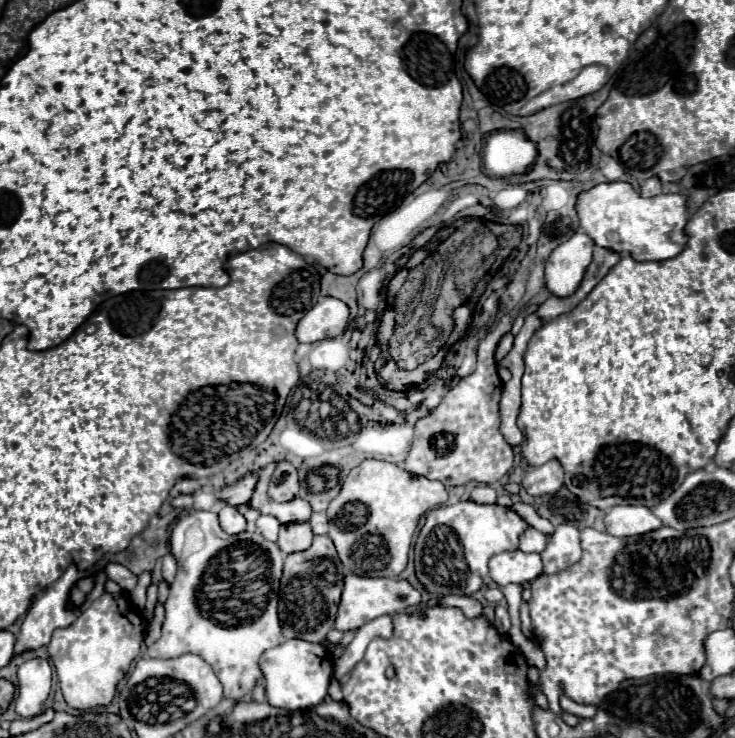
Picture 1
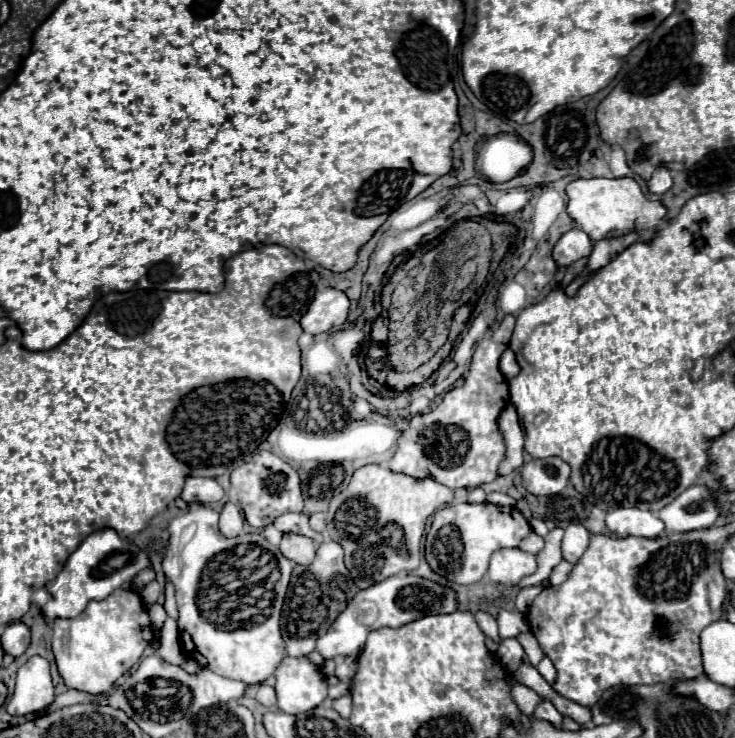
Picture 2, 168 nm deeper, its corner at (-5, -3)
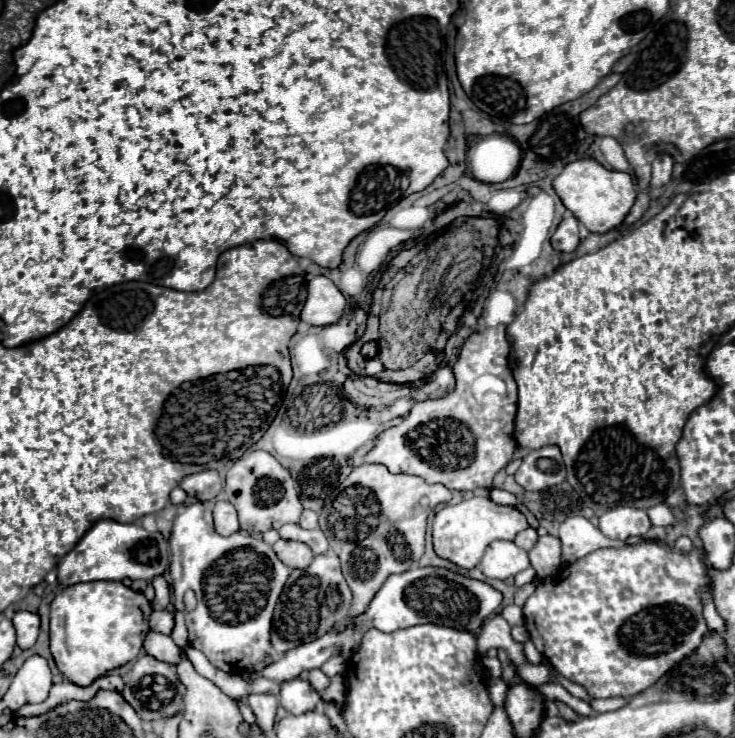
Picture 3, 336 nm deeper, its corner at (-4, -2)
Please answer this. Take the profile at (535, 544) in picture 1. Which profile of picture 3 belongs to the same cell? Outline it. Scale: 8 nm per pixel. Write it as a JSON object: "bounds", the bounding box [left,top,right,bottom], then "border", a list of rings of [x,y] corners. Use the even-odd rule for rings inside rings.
{"bounds":[514,528,538,550],"border":[[[526,528],[526,530],[522,530],[522,532],[514,538],[514,544],[520,546],[520,548],[524,548],[524,550],[532,550],[534,544],[536,544],[536,540],[538,540],[536,530],[534,530],[534,528]]]}

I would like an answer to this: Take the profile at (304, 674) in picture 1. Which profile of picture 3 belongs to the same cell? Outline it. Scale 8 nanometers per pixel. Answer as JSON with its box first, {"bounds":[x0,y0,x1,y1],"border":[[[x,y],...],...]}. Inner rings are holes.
{"bounds":[280,678,318,714],"border":[[[294,678],[282,684],[280,706],[286,708],[290,714],[304,714],[314,710],[318,700],[318,692],[312,690],[312,686],[306,680]]]}

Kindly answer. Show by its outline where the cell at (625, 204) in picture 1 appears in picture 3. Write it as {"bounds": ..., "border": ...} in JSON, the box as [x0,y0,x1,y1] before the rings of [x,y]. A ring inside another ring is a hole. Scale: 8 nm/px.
{"bounds":[552,158,636,234],"border":[[[582,158],[582,160],[574,160],[574,162],[566,164],[562,174],[558,174],[554,178],[552,188],[560,196],[564,206],[590,232],[596,232],[596,234],[604,234],[604,232],[620,226],[636,200],[636,190],[634,190],[634,182],[632,182],[630,174],[606,170],[594,158]]]}

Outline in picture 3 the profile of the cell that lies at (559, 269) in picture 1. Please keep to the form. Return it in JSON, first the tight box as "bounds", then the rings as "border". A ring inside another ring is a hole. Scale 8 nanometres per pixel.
{"bounds":[552,214,580,252],"border":[[[566,214],[562,222],[558,224],[554,236],[552,236],[552,246],[556,252],[574,252],[576,246],[580,244],[580,226],[578,220],[572,214]]]}

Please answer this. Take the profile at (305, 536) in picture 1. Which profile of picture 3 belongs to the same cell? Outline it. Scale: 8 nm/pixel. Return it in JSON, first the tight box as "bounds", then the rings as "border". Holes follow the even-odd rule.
{"bounds":[274,540,314,570],"border":[[[278,540],[274,546],[274,552],[276,556],[290,568],[300,568],[304,570],[306,566],[310,566],[314,554],[312,550],[302,544],[302,542],[292,542],[292,540]]]}

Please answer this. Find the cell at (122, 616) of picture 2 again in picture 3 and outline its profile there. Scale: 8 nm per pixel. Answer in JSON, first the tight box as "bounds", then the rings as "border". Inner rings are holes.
{"bounds":[50,580,152,686],"border":[[[94,580],[94,582],[78,582],[58,590],[56,598],[50,604],[50,650],[56,660],[58,670],[74,684],[88,686],[96,678],[106,672],[124,666],[134,660],[142,650],[144,638],[150,632],[148,618],[152,614],[152,606],[142,592],[134,592],[122,582],[114,580]]]}

